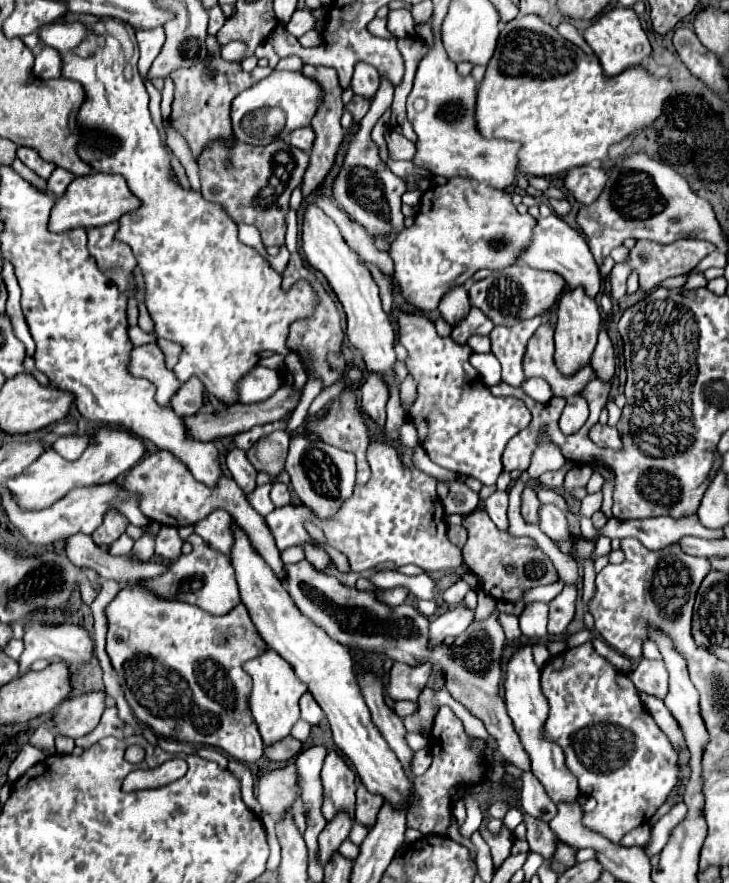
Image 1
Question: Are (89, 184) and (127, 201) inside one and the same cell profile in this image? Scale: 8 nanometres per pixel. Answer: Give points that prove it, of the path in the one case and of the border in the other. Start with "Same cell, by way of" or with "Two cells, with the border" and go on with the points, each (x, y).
Same cell, by way of (110, 187), (122, 202)

